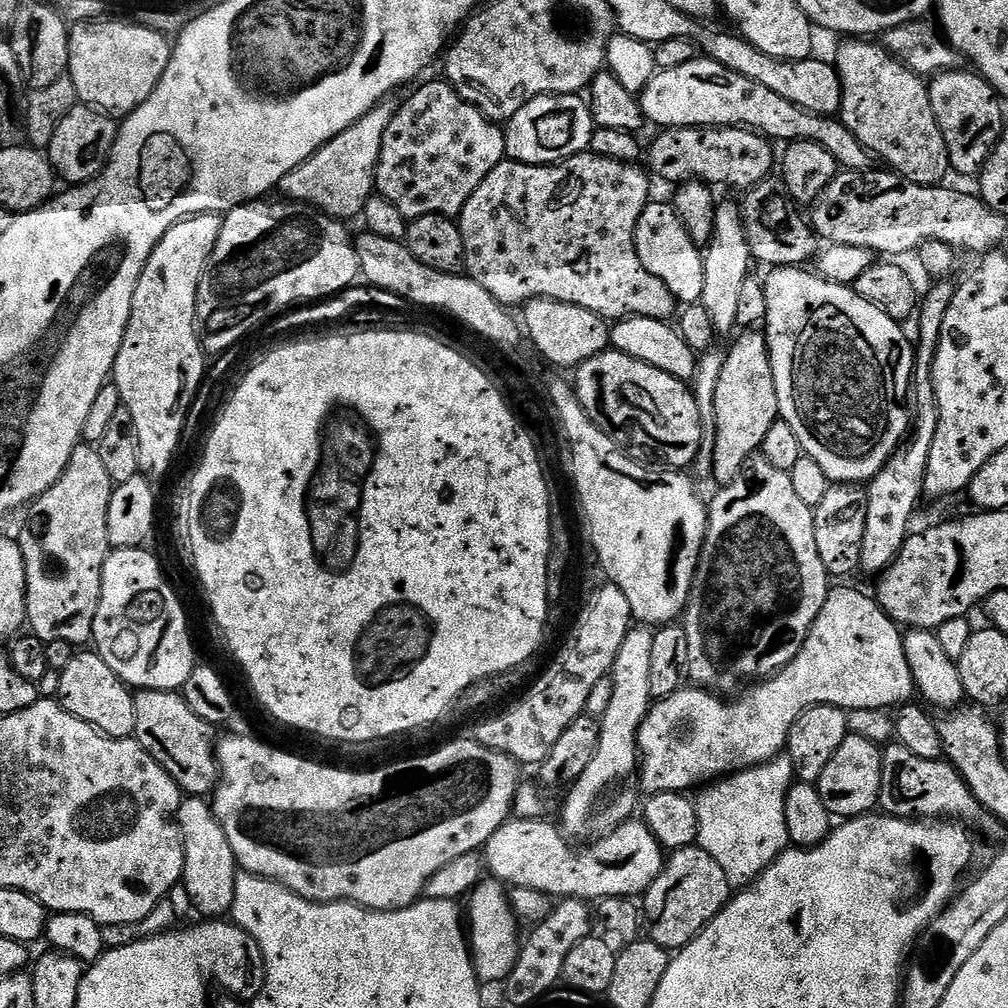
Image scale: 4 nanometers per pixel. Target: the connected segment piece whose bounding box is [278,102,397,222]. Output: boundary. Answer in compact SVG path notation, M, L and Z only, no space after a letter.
M381 102L372 108L354 126L342 130L330 142L326 142L312 155L306 162L302 162L278 186L281 197L297 204L307 204L310 208L316 208L319 212L324 212L328 216L335 216L341 222L348 222L351 216L359 217L363 213L366 202L374 194L376 187L376 167L378 166L378 154L382 154L382 134L386 134L386 126L394 118L397 105L392 102Z

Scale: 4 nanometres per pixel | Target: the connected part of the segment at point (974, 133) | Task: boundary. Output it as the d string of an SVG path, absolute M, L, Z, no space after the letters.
M964 71L938 72L927 81L927 85L930 106L934 110L934 118L938 118L938 130L942 130L942 138L946 138L951 171L976 178L984 171L994 146L998 146L1006 124L1001 97L990 81L985 80L979 71Z

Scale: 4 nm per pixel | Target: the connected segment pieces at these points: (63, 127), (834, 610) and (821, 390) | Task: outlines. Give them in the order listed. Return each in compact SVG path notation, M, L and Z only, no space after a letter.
M78 103L72 108L54 130L54 136L46 147L48 163L53 172L65 185L75 186L94 180L103 172L112 156L118 124L111 115L105 114L87 104Z
M833 587L798 654L775 676L753 683L743 694L735 697L736 705L725 697L699 686L681 686L664 700L649 707L646 718L636 735L640 750L638 784L645 793L682 792L695 784L715 781L773 760L787 749L790 726L807 708L815 704L832 704L845 710L853 708L895 709L913 699L914 685L901 633L895 620L881 610L871 595L856 588Z
M803 267L772 268L768 277L763 277L764 293L766 294L766 314L762 321L763 331L768 338L768 353L770 354L770 366L774 370L774 386L778 390L778 406L780 407L780 419L785 420L794 430L800 443L800 451L809 456L828 475L829 481L838 484L863 485L873 480L884 468L884 464L897 448L900 447L905 436L910 431L910 400L912 391L912 374L916 366L916 354L913 341L908 341L908 336L903 332L901 325L894 318L882 314L878 306L866 302L856 293L855 287L846 284L835 284L825 280L819 274L813 274Z

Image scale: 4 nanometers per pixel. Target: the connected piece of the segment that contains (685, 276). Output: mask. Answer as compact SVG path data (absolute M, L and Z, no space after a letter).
M649 202L642 210L642 218L638 218L636 227L636 253L644 269L654 274L677 302L684 306L700 303L704 257L690 234L686 234L686 226L682 226L671 203Z

